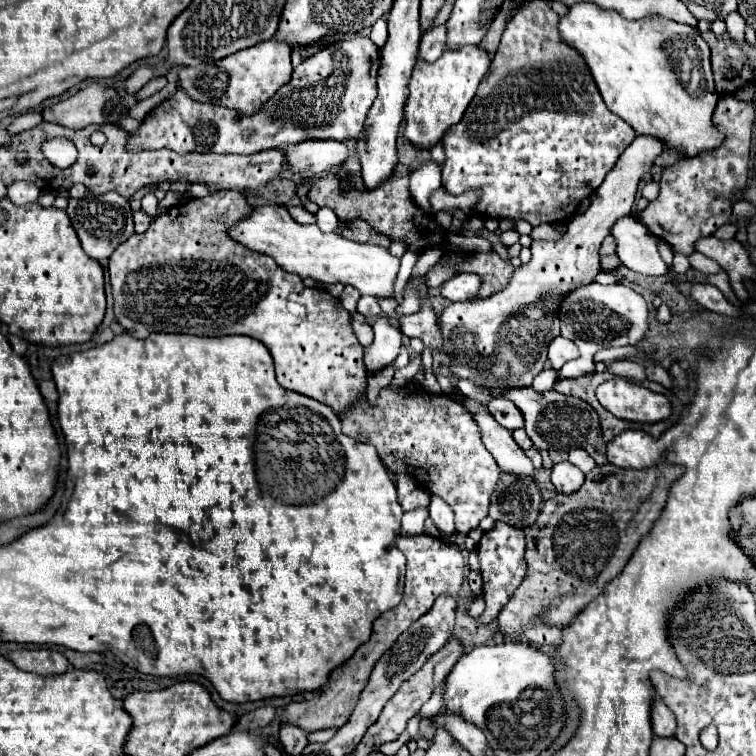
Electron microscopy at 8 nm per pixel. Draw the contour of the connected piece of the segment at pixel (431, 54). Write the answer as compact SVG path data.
M439 24L439 26L433 26L429 30L423 32L421 36L421 46L419 46L419 56L427 62L433 62L439 58L439 54L443 52L447 44L447 26L445 24Z

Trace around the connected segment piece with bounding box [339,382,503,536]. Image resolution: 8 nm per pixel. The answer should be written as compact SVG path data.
M409 382L397 392L383 388L375 408L369 408L363 396L339 418L343 432L359 442L373 444L389 470L413 474L421 488L441 496L455 512L459 534L467 536L489 514L489 500L503 472L481 442L473 414L461 402L447 394L431 394L419 382Z

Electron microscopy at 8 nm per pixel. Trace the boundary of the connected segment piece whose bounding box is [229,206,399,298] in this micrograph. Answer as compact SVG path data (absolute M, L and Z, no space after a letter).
M255 206L255 212L239 222L237 226L231 228L229 236L237 242L241 242L243 246L247 246L253 252L263 252L267 256L273 256L273 260L285 270L285 272L293 272L299 274L301 278L315 278L323 284L337 284L341 282L343 286L353 286L357 288L361 294L371 294L375 298L395 298L395 280L397 280L397 272L399 272L399 258L393 256L387 248L381 248L377 244L359 244L359 242L351 242L343 236L339 236L337 232L329 232L323 234L319 230L317 224L299 224L295 222L285 206Z

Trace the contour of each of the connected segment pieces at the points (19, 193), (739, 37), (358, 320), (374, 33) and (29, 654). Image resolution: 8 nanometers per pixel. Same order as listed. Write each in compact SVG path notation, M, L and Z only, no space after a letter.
M11 184L7 186L7 196L11 196L15 204L29 204L37 202L39 188L35 188L35 184Z
M731 12L731 14L725 18L725 26L727 26L729 36L731 36L737 44L743 44L743 42L745 42L745 20L739 16L739 12Z
M353 314L353 318L351 318L353 330L355 330L355 334L357 334L359 344L361 344L363 348L367 348L367 346L373 342L373 330L371 330L371 326L365 324L363 320L365 320L365 318L363 318L361 314Z
M383 16L383 20L377 20L377 22L375 22L375 26L371 28L369 38L371 38L379 48L385 44L385 40L387 40L387 20L385 20L385 16Z
M15 650L9 654L9 660L25 670L25 672L33 672L33 674L41 674L41 676L51 676L51 674L61 674L67 672L69 662L67 658L57 652L57 650Z

